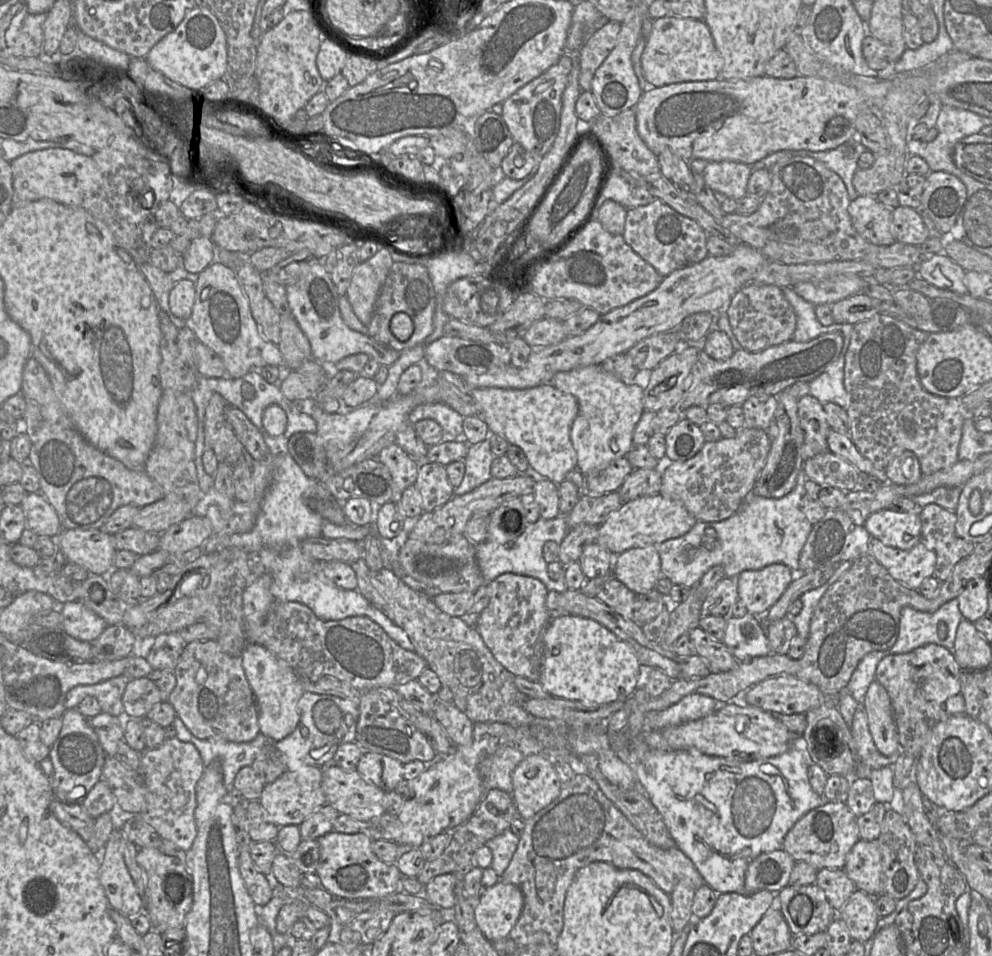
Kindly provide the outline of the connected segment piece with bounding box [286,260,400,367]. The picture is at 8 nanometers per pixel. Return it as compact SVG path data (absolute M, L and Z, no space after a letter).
M323 261L313 262L295 284L286 286L286 295L292 316L309 340L312 359L333 366L349 355L365 353L380 365L389 367L399 358L400 352L350 329L344 323L338 306L339 295Z

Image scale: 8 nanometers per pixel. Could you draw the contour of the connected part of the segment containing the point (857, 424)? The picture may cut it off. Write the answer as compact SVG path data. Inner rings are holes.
M885 314L854 324L845 354L844 387L850 399L847 411L849 436L863 457L881 470L904 451L913 452L920 463L922 475L947 469L958 461L958 449L966 412L960 398L942 397L927 392L917 374L917 351L928 333Z

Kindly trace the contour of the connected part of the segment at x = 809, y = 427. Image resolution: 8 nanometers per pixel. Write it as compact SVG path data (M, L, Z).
M808 394L798 399L797 414L804 432L803 460L828 451L827 437L831 428L827 423L823 404Z

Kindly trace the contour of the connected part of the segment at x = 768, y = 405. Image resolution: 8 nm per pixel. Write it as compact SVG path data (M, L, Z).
M754 396L741 406L744 413L745 428L767 431L771 426L777 409L777 396Z

